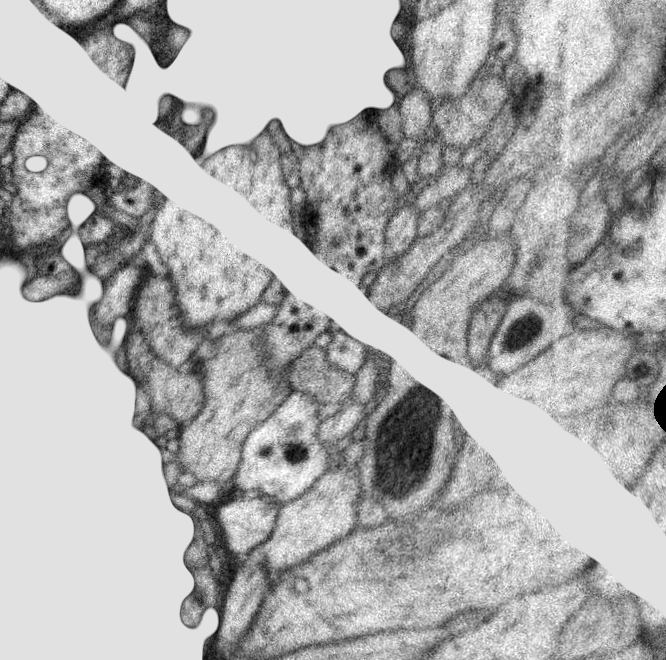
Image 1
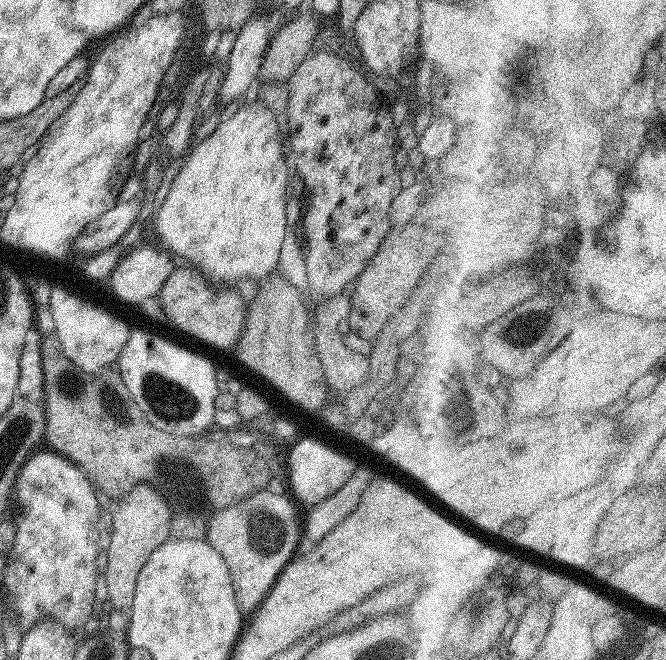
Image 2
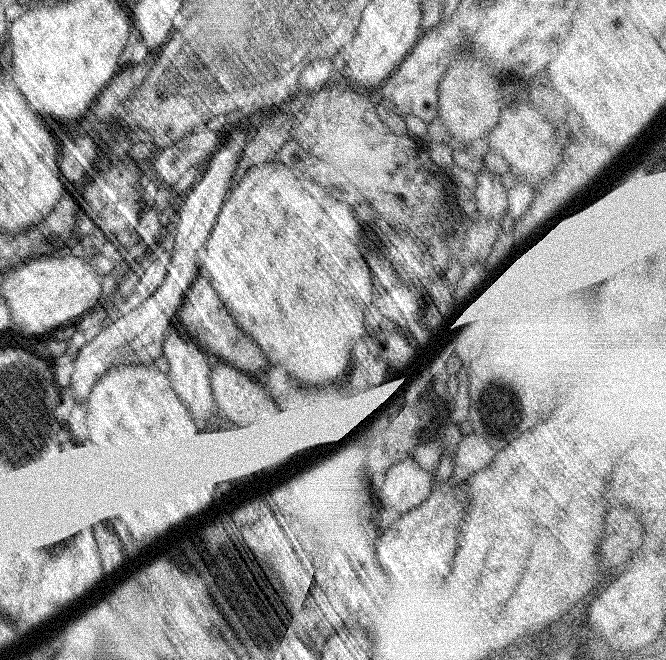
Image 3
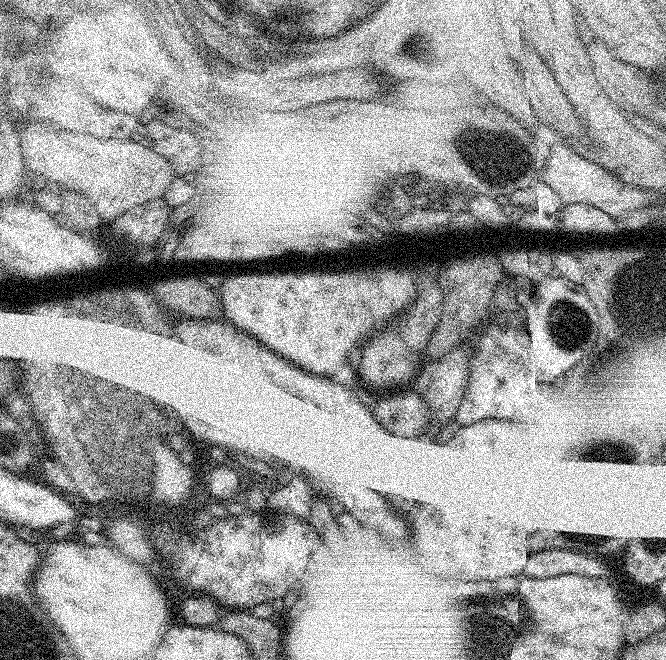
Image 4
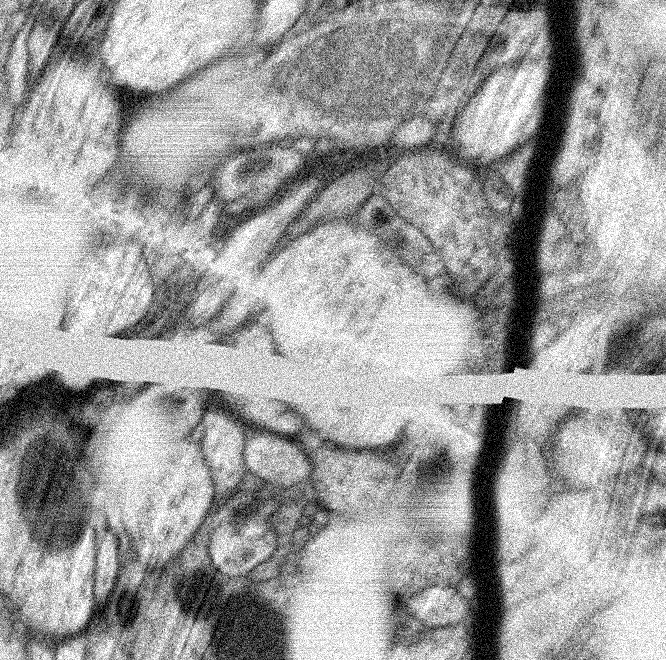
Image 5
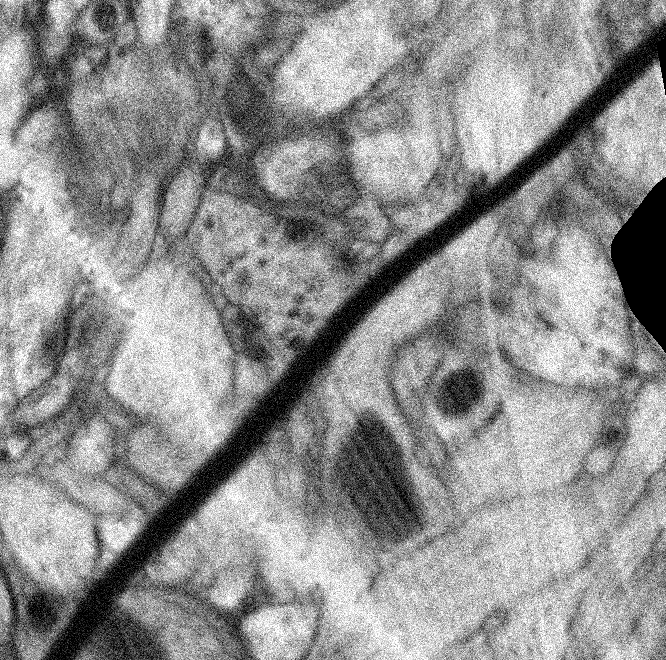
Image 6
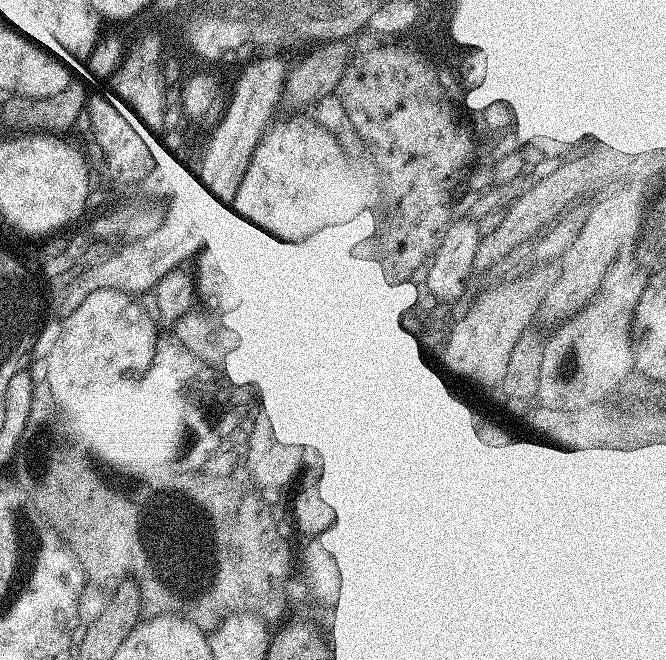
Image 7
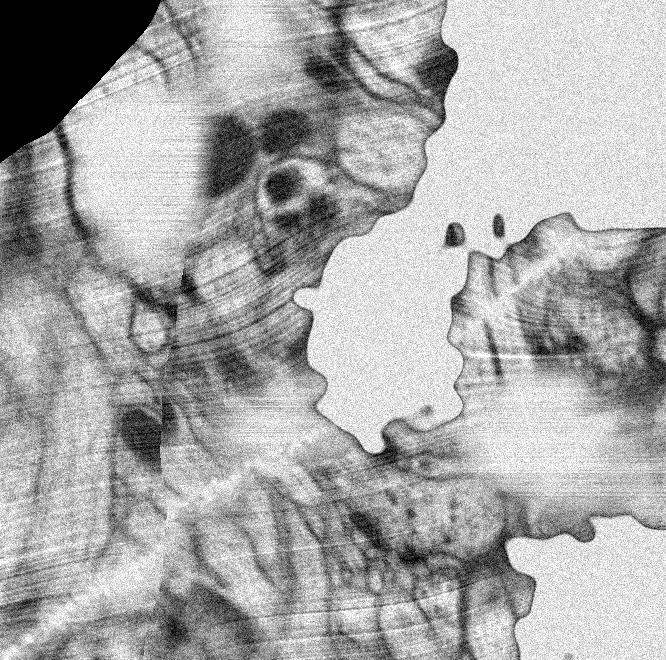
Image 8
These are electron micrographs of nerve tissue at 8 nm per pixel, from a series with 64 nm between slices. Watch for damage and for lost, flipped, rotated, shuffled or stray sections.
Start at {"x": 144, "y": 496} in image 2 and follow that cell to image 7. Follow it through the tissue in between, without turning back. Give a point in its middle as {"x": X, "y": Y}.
{"x": 101, "y": 641}

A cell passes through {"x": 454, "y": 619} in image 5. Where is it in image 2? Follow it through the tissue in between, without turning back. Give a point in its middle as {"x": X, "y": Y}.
{"x": 325, "y": 461}

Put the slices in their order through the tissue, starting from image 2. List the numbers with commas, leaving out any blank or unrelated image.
2, 6, 1, 4, 7, 8, 3, 5

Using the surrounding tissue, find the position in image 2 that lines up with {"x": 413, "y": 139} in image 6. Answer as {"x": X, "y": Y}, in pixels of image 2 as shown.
{"x": 465, "y": 15}

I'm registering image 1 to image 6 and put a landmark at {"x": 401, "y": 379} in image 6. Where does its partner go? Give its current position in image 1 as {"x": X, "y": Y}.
{"x": 473, "y": 329}

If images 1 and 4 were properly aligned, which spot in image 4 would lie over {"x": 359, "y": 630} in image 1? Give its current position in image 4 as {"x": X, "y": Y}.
{"x": 626, "y": 117}

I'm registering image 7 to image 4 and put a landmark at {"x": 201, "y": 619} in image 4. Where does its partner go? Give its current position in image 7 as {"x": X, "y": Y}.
{"x": 98, "y": 55}

